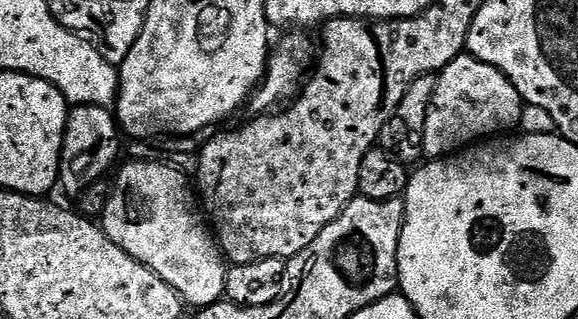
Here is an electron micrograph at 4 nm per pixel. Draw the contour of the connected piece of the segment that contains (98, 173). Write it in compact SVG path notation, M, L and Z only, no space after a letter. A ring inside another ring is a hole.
M76 103L67 113L67 125L59 159L58 187L64 188L72 198L78 198L87 188L104 179L116 167L119 136L121 137L121 129L111 108Z

